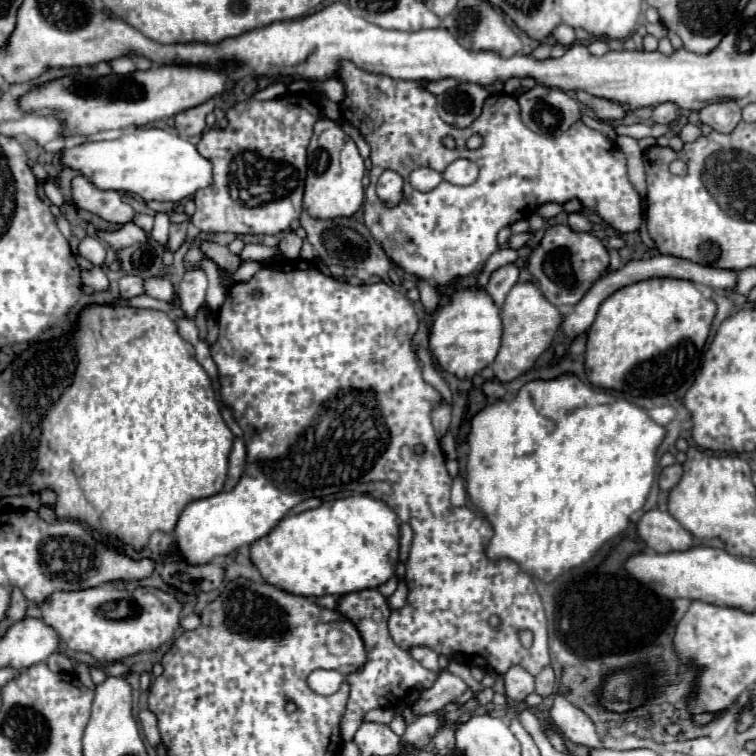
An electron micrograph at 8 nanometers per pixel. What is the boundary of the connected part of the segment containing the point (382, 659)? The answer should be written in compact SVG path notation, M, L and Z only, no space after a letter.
M366 589L360 593L348 593L340 599L340 609L342 615L346 615L348 619L352 619L356 623L356 627L362 633L364 645L366 645L366 653L368 653L368 663L364 665L364 669L348 675L348 683L350 683L350 699L346 705L346 713L342 717L342 737L344 741L352 739L356 729L362 723L362 715L366 715L370 709L376 707L390 707L394 709L396 703L400 703L406 693L410 689L430 689L436 681L436 673L424 669L418 661L412 659L412 655L404 649L400 649L388 631L388 617L390 617L390 607L386 597L378 591L378 589Z

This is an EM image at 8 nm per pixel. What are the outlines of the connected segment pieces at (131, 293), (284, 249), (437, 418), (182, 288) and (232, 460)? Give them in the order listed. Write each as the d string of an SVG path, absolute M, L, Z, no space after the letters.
M124 275L120 281L118 281L118 289L120 289L120 295L126 295L126 299L130 297L136 297L136 295L142 295L144 289L142 289L142 279L136 277L136 275Z
M288 231L288 233L282 235L282 239L276 245L276 249L288 259L298 259L300 257L300 249L302 249L302 239L294 231Z
M442 403L440 407L436 407L432 411L432 423L434 423L438 439L442 439L446 435L448 427L450 427L450 407L448 407L448 403Z
M196 269L196 271L188 271L184 273L182 281L178 283L178 307L184 311L184 317L194 319L198 309L204 303L206 297L206 289L208 289L208 279L204 275L204 271Z
M234 437L234 445L232 445L232 451L228 457L228 479L226 479L224 491L230 491L238 483L238 479L242 477L242 471L244 471L244 463L246 463L244 441L240 437Z

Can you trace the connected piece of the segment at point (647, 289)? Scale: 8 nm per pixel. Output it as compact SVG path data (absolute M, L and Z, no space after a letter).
M648 279L632 283L624 289L618 289L612 293L612 297L604 299L604 303L598 309L596 321L588 329L586 339L586 377L592 385L608 391L618 391L628 397L654 397L654 395L666 395L676 391L682 381L690 381L696 377L700 363L702 363L702 351L704 343L710 333L710 325L716 313L714 301L706 299L698 287L692 281L682 279Z

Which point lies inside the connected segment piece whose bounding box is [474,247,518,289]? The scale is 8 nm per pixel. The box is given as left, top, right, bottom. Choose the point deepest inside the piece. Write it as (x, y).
(503, 256)

